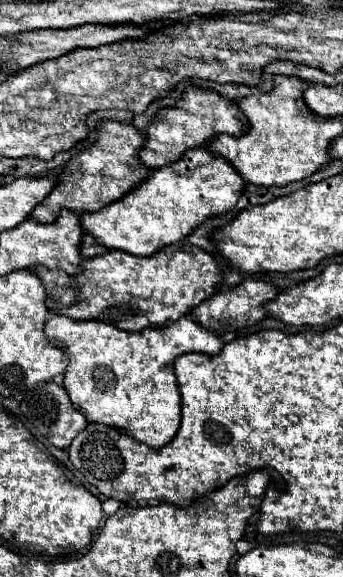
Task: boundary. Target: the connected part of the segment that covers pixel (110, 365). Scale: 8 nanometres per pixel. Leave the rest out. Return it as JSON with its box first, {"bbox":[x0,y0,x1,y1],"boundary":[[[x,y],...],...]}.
{"bbox":[45,315,225,449],"boundary":[[[53,315],[45,323],[45,335],[69,355],[69,365],[65,371],[63,387],[67,389],[71,403],[87,417],[89,423],[105,423],[121,433],[129,433],[133,439],[159,449],[167,445],[181,423],[181,395],[177,387],[177,379],[173,375],[173,361],[183,353],[209,353],[217,355],[225,345],[217,333],[195,323],[191,317],[181,317],[179,321],[167,327],[153,327],[147,331],[121,331],[115,325],[103,321],[73,321],[69,317]]]}

